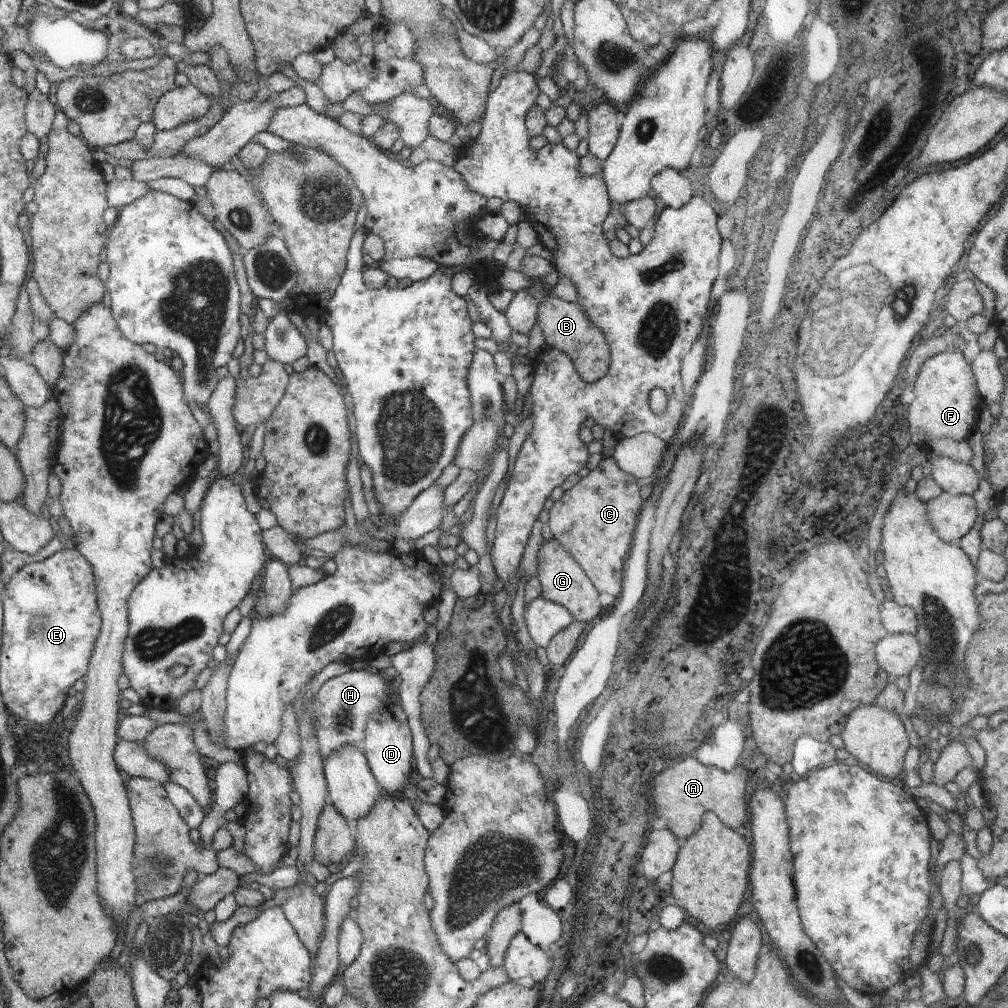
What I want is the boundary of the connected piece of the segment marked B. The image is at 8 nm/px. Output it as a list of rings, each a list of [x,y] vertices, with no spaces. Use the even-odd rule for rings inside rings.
[[[549,291],[545,294],[545,299],[542,299],[537,321],[542,329],[546,346],[565,352],[583,381],[593,383],[607,374],[611,365],[609,344],[603,332],[587,319],[585,311],[577,302],[567,303]]]

